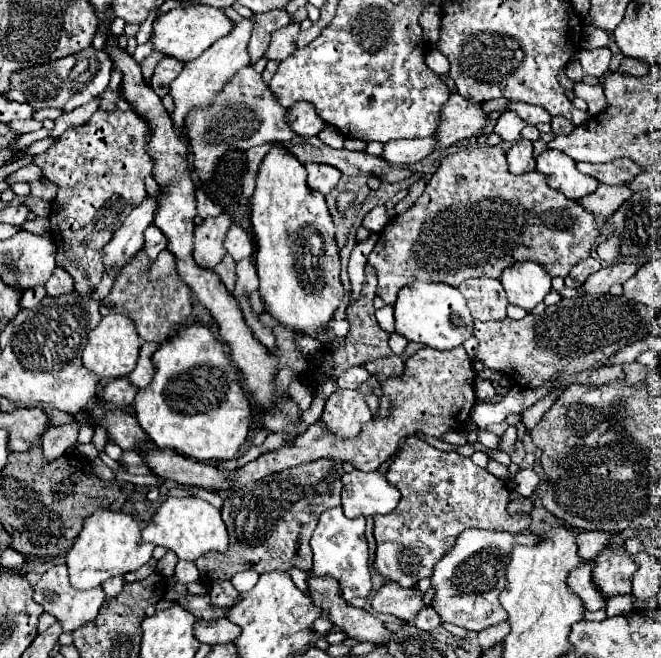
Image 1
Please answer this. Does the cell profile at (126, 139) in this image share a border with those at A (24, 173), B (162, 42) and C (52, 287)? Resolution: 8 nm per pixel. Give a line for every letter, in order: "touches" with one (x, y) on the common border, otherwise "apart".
A: touches (40, 167)
B: apart
C: touches (69, 273)

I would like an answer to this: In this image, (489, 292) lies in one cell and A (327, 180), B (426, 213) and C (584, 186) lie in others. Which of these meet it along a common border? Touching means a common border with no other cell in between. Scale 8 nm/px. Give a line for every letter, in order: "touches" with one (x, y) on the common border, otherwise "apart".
A: apart
B: touches (477, 277)
C: apart

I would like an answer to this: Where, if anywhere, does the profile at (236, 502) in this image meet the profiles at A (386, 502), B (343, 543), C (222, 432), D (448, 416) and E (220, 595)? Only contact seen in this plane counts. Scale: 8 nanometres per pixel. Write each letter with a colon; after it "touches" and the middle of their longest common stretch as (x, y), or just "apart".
A: touches (341, 488)
B: touches (313, 532)
C: apart
D: touches (292, 467)
E: touches (217, 580)

